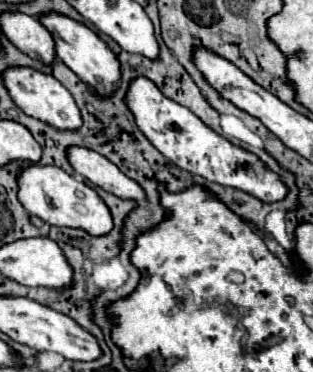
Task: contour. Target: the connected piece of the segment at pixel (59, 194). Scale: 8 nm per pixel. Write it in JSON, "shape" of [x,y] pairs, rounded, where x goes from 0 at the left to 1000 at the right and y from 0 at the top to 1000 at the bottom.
{"shape":[[[89,444],[64,454],[58,476],[58,535],[70,556],[96,573],[147,594],[153,605],[185,610],[256,610],[288,632],[332,632],[358,616],[358,583],[339,546],[307,524],[294,503],[268,487],[217,470],[179,444]]]}

